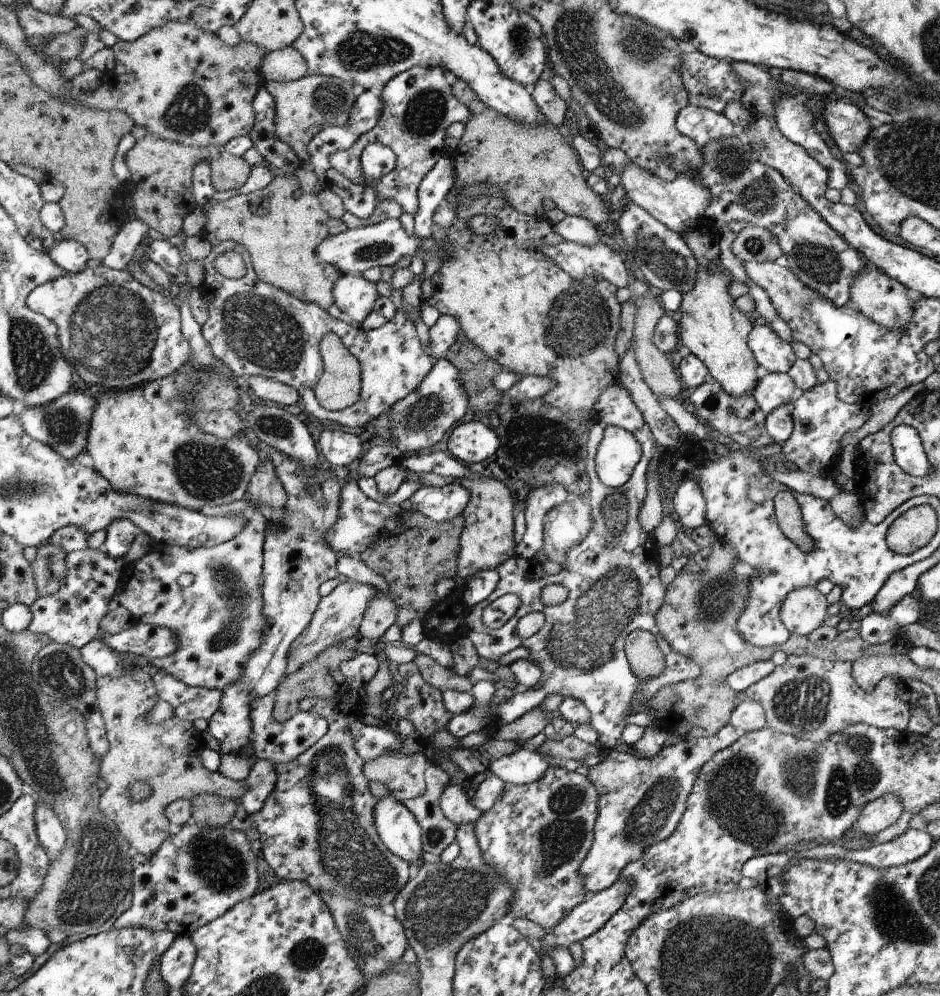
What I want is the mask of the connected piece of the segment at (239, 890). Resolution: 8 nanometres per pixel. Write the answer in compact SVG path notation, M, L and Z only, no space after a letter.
M193 821L173 830L150 862L136 868L132 906L113 928L150 928L171 931L177 938L191 937L206 924L219 919L258 890L258 858L244 832L229 826L198 826Z

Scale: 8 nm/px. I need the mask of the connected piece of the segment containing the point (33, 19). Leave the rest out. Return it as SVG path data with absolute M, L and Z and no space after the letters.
M26 4L24 8L20 8L18 15L20 24L30 37L58 36L62 33L70 33L79 26L78 22L71 17L52 16L52 14L40 12L33 4Z

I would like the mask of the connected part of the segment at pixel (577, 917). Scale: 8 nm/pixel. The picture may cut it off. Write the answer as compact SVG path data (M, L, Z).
M619 878L615 884L612 884L612 887L600 893L589 895L584 903L581 903L579 907L572 908L571 913L560 920L560 924L556 924L556 927L548 931L546 936L538 942L540 956L543 958L544 976L548 976L548 980L557 976L555 958L552 957L552 952L548 952L548 950L550 948L569 948L570 944L581 943L588 936L598 933L626 903L628 896L631 895L632 886L634 884L630 880L626 882L624 878Z

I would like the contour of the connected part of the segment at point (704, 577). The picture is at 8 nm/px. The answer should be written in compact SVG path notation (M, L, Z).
M718 539L707 553L706 570L679 573L667 587L664 604L657 613L660 634L670 647L694 660L702 675L664 686L652 700L644 700L640 708L652 708L656 712L654 723L680 739L713 736L727 726L740 699L726 684L727 676L750 664L768 661L777 650L776 647L759 648L748 644L738 630L739 618L751 598L751 581L736 576L732 570L736 562L741 562L736 550Z

